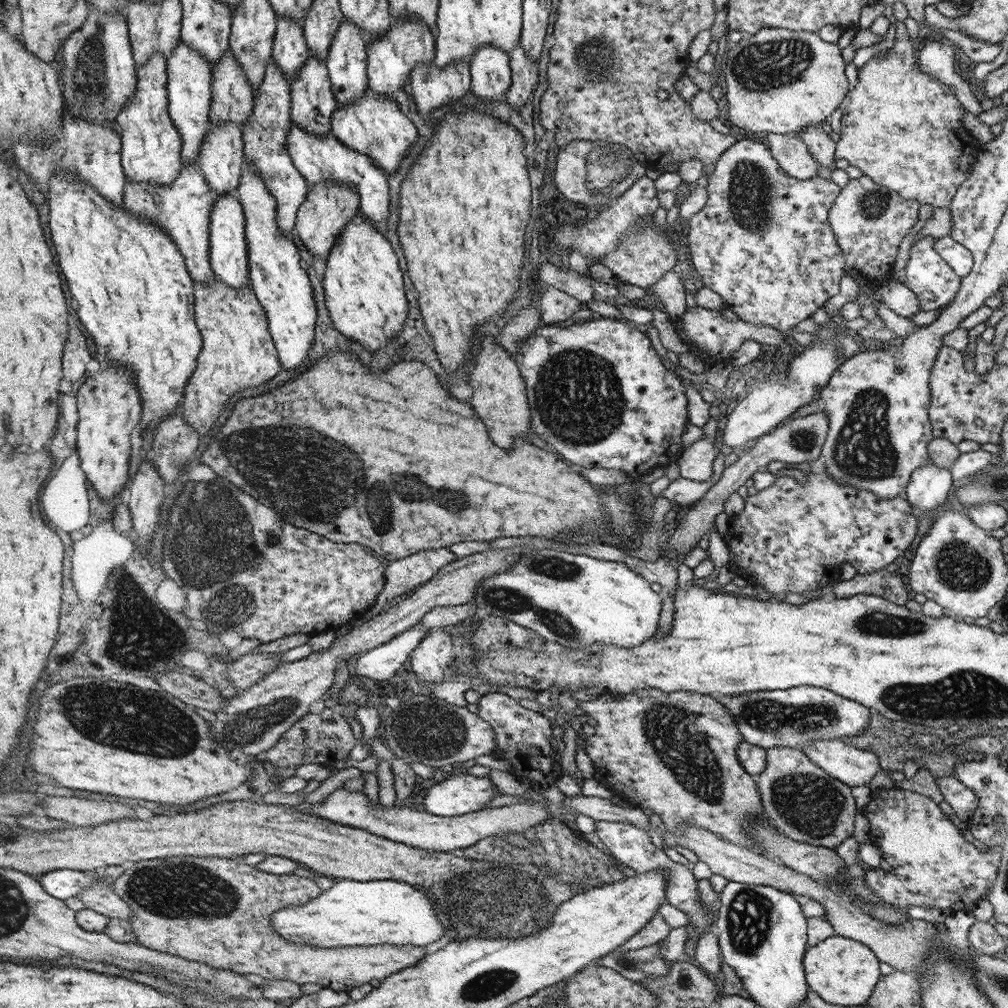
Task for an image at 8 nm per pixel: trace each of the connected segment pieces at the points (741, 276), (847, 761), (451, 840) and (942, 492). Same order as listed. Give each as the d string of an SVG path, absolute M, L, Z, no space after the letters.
M739 140L739 144L735 142L733 148L729 148L723 156L719 156L719 162L713 168L713 174L707 180L705 206L687 222L689 224L687 248L689 248L691 266L693 266L695 274L699 276L699 286L705 286L705 288L711 288L713 292L717 292L723 298L723 302L727 304L727 308L731 308L733 314L737 314L739 318L743 318L745 322L751 322L751 324L763 324L763 326L771 326L779 332L787 332L793 326L797 326L801 320L811 318L819 308L825 306L827 298L839 294L839 282L847 268L847 256L843 254L843 248L837 244L837 236L833 236L831 226L827 222L829 210L835 202L835 196L839 196L839 186L835 186L833 182L827 182L827 178L817 176L817 178L809 178L809 180L795 180L779 166L779 162L775 162L775 158L771 158L771 150L767 150L763 144L755 144L751 140Z
M839 740L811 742L799 750L847 786L869 786L869 780L877 774L877 770L881 770L879 760L871 750L857 750L841 744Z
M339 788L333 794L329 794L323 802L313 804L313 806L305 806L305 812L311 816L325 818L329 822L367 830L375 836L383 836L387 840L401 842L401 844L407 844L413 848L421 848L421 850L429 850L429 852L455 852L457 854L457 850L465 850L483 838L497 836L497 834L503 834L509 830L525 832L531 826L539 826L547 820L547 814L551 808L553 808L553 804L543 806L539 802L533 802L533 804L531 802L525 802L525 804L517 802L513 806L499 806L499 808L487 808L487 810L479 810L479 812L465 814L465 816L441 818L441 816L433 816L427 812L417 812L417 810L409 810L409 808L401 808L401 806L383 808L381 802L377 802L375 810L371 810L367 796L361 790L349 792L345 788Z
M933 462L927 466L917 468L903 492L903 498L911 504L917 506L913 510L917 512L931 512L937 510L945 500L947 500L947 492L953 486L953 478L951 472L947 468L939 468Z

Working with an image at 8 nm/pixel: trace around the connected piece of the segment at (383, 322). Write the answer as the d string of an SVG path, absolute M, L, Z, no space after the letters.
M357 210L351 224L347 224L335 240L335 248L331 248L331 256L325 260L327 268L321 280L333 328L371 350L371 354L385 348L389 340L397 338L409 316L403 272L391 246L393 244L387 242L375 224L371 224L371 220Z

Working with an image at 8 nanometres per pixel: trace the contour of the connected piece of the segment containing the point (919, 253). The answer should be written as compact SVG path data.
M925 236L919 242L913 242L909 248L909 260L905 264L905 274L901 278L901 282L917 296L919 300L919 310L921 312L929 312L929 310L939 310L943 306L947 306L949 302L953 302L953 298L957 296L957 290L961 286L961 278L937 256L937 252L933 250L933 236Z

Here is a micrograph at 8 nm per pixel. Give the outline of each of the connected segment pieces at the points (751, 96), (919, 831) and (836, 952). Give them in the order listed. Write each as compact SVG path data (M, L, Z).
M763 28L761 32L753 34L753 36L743 36L743 40L739 44L731 44L725 50L725 62L721 64L721 84L723 84L723 120L729 126L737 126L749 134L753 132L765 132L765 134L799 134L809 126L819 126L819 122L823 122L843 100L843 96L847 94L847 80L843 74L843 58L839 54L839 46L837 44L829 44L819 40L817 34L813 32L793 32L787 28Z
M887 788L879 790L871 796L869 804L861 808L861 814L869 820L869 840L875 844L883 860L891 866L891 872L883 872L881 868L871 868L867 870L865 882L875 892L881 900L887 904L893 904L901 910L913 908L913 906L923 906L925 910L937 908L945 916L955 914L955 912L973 912L979 898L987 898L995 876L997 876L997 866L1001 862L999 848L987 848L985 852L979 852L973 848L971 838L961 834L959 828L955 828L945 816L935 802L931 802L925 796L919 796L915 792L907 790L897 790L897 788Z
M831 936L803 956L803 968L807 970L807 984L811 992L815 992L821 1000L835 1006L863 1006L871 998L881 974L879 974L879 958L871 948L851 938Z

